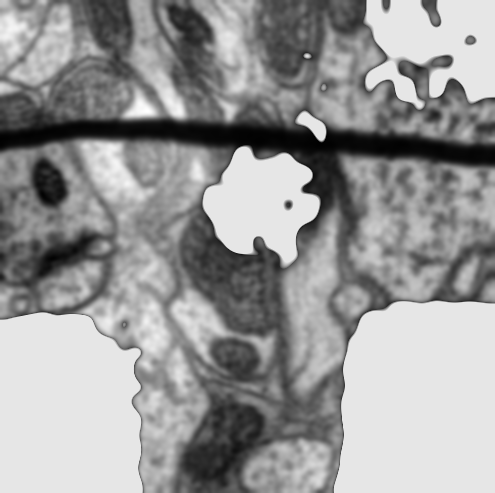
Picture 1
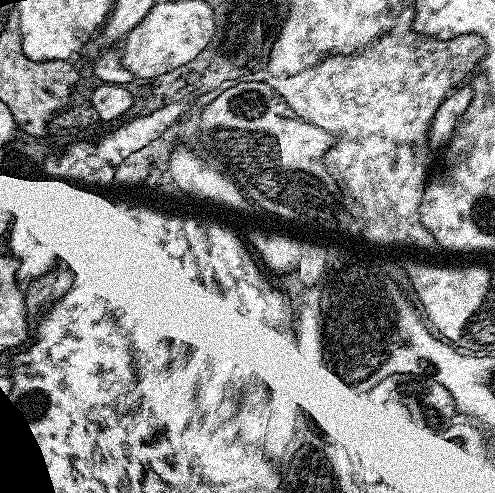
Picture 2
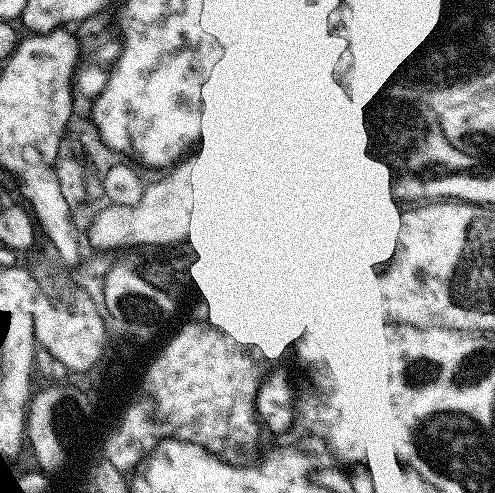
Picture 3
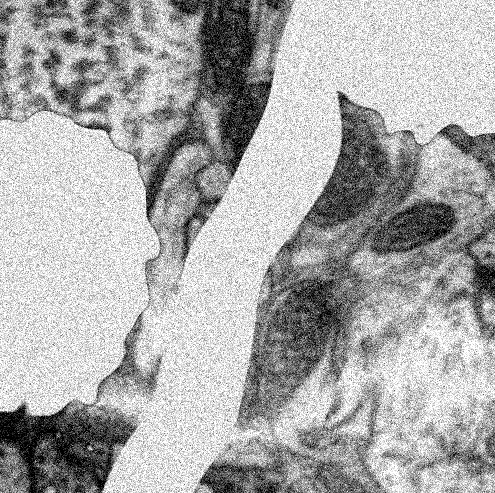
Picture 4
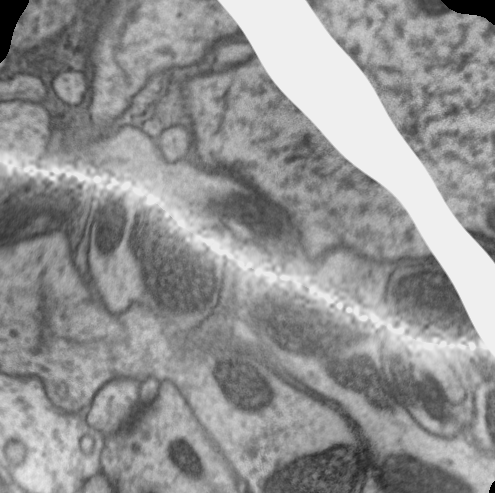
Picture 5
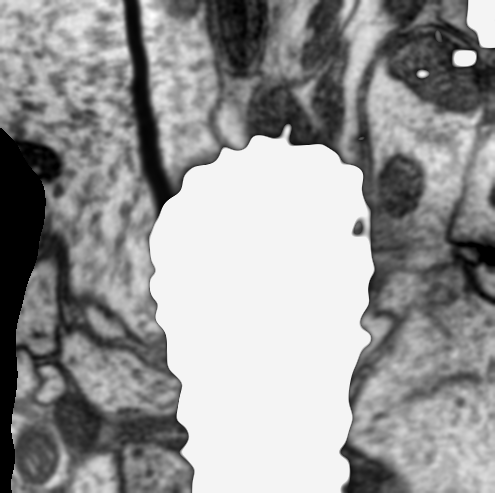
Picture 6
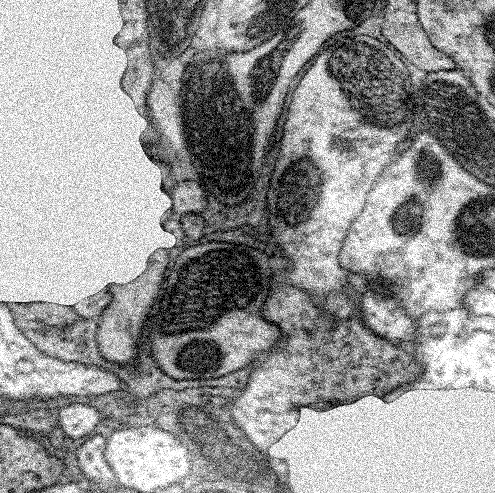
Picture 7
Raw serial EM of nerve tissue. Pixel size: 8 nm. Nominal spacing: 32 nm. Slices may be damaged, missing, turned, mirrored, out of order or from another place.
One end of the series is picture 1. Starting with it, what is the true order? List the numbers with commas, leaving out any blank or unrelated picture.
1, 5, 6, 7, 3, 2, 4

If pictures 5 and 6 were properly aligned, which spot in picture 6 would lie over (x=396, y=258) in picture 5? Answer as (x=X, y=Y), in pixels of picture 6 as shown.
(x=217, y=71)

